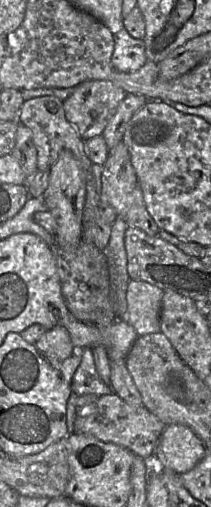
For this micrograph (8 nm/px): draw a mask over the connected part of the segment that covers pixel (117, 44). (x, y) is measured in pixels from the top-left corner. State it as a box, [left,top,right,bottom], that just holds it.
[111,28,146,73]

